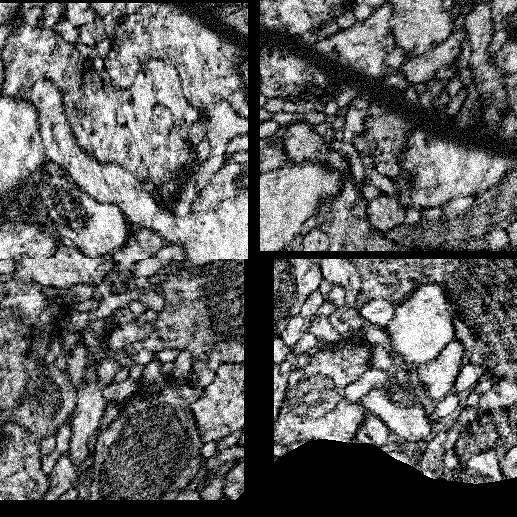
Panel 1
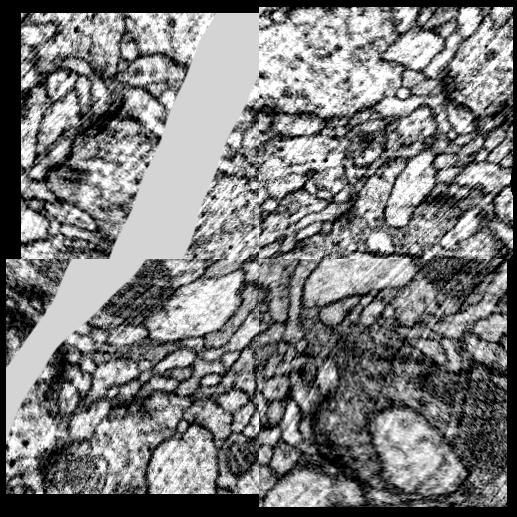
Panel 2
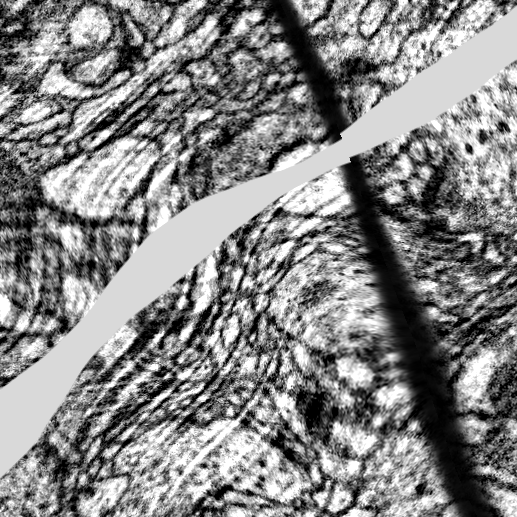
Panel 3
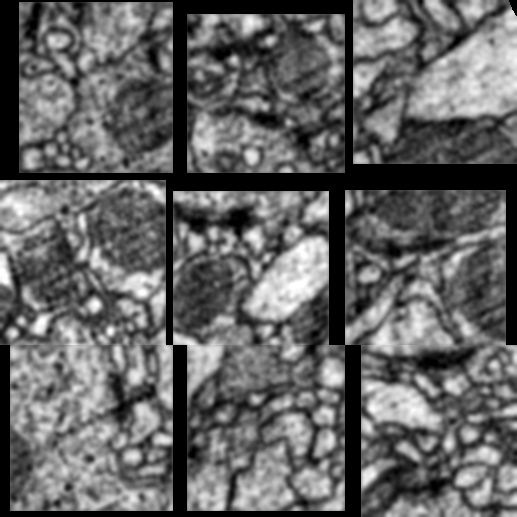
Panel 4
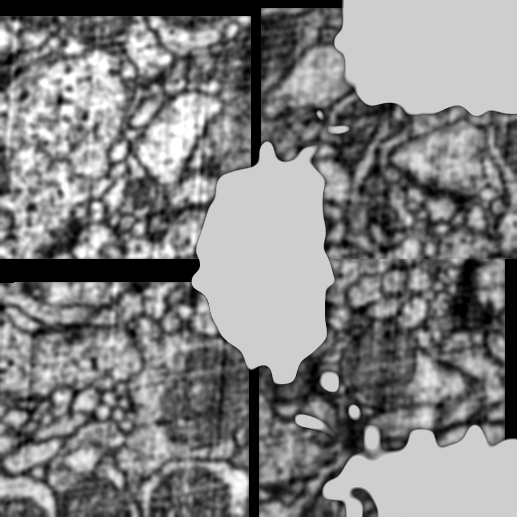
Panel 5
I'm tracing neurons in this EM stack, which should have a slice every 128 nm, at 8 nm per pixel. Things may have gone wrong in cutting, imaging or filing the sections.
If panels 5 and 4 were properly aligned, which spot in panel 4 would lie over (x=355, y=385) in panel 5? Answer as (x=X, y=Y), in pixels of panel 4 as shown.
(x=285, y=93)

